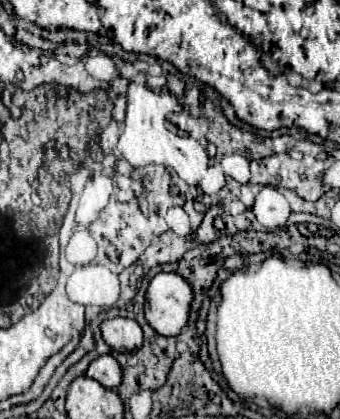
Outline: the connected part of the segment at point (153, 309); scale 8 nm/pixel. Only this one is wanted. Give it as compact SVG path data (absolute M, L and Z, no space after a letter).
M159 272L145 294L145 318L161 336L177 336L189 320L191 284L175 272Z

